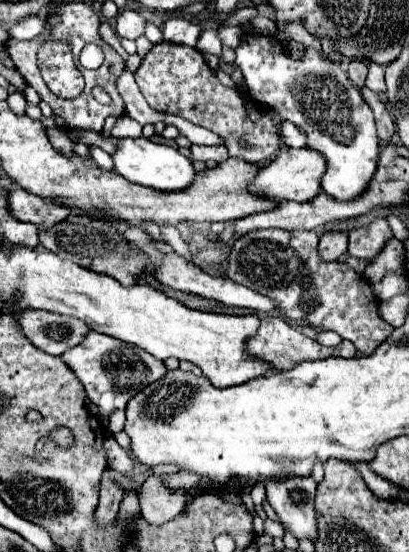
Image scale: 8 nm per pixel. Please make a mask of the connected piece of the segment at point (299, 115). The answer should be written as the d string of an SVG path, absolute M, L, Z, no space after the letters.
M244 35L240 45L236 47L236 65L242 69L248 93L268 109L280 111L286 121L296 123L308 133L308 147L320 151L326 157L328 169L322 177L322 189L336 201L354 201L358 199L370 185L374 171L378 167L378 135L374 125L374 115L368 103L362 99L360 91L348 79L346 69L328 57L308 49L302 59L290 57L284 45L274 43L266 35Z

